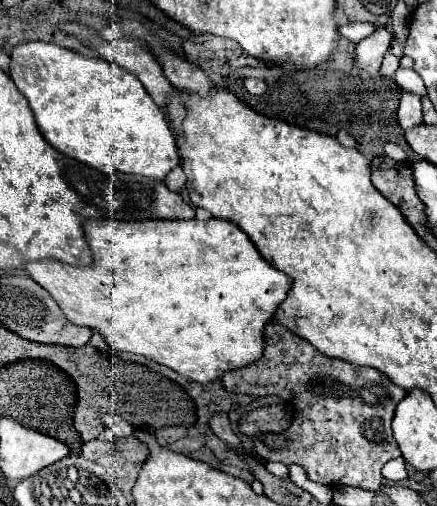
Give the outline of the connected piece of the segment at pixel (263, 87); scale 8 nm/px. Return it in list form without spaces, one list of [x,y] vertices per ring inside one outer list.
[[[249,77],[249,79],[245,79],[243,83],[245,83],[245,87],[247,87],[247,91],[249,91],[251,95],[263,95],[263,93],[267,91],[267,83],[265,83],[263,79],[253,79],[253,77]]]

